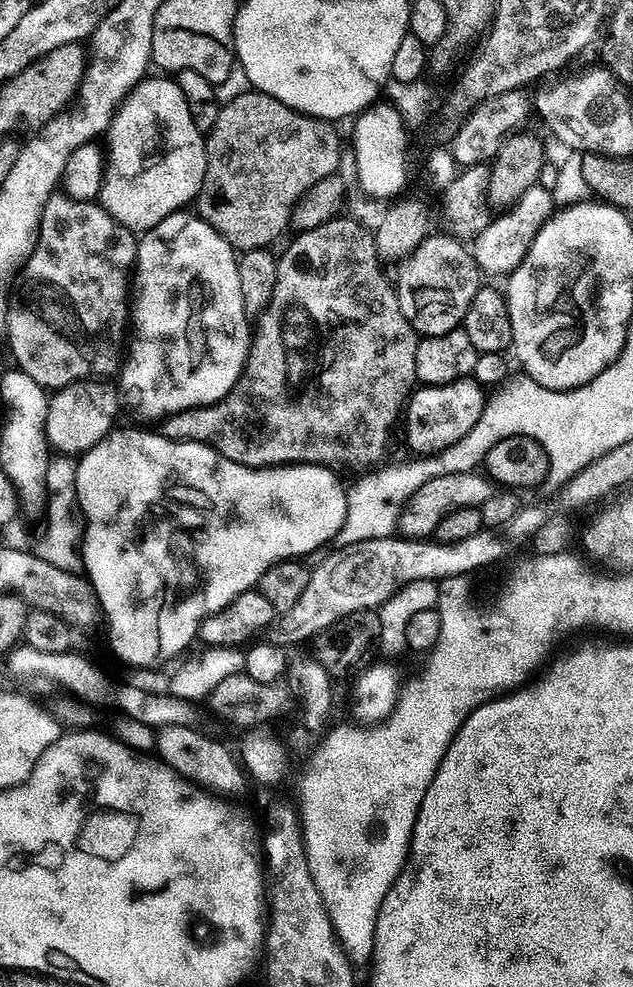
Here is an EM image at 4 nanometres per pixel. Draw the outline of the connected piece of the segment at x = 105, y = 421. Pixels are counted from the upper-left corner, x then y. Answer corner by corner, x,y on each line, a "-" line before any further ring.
87,378
57,389
50,397
47,408
47,438
49,445
59,453
74,456
92,448
113,427
108,413
112,408
103,404
114,390
105,381

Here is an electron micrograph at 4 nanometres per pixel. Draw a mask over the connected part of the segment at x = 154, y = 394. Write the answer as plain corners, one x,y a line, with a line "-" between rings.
188,210
170,213
158,226
149,228
139,237
134,283
130,288
132,332
130,328
126,355
118,368
121,384
118,392
142,419
156,420
167,412
184,414
190,408
215,404
236,385
248,358
250,343
250,320
248,324
244,317
246,302
238,282
237,259
232,245

